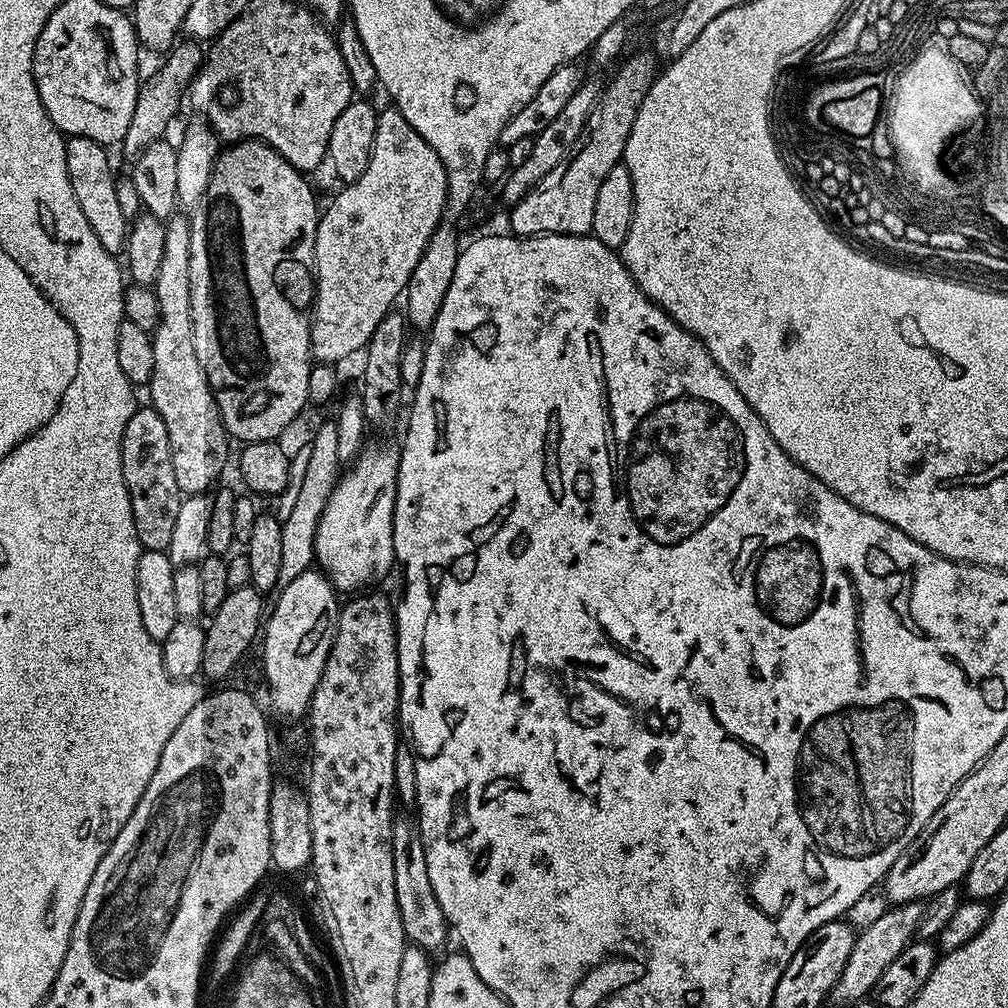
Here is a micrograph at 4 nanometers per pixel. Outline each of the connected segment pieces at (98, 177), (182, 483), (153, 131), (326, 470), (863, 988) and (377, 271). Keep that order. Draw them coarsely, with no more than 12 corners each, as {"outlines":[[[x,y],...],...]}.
{"outlines":[[[65,139],[75,200],[106,251],[127,245],[105,145]],[[187,215],[165,223],[146,391],[181,493],[228,464],[194,350]],[[191,38],[165,55],[140,85],[128,158],[165,135],[205,49]],[[324,424],[296,503],[282,521],[280,584],[316,559],[314,538],[342,463],[338,430]],[[925,905],[859,929],[831,1003],[859,1005],[917,939]],[[380,108],[316,227],[312,360],[368,340],[448,207],[442,158]]]}

